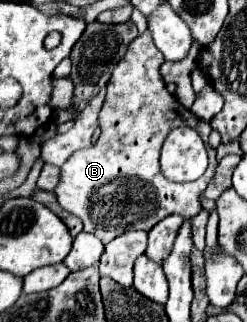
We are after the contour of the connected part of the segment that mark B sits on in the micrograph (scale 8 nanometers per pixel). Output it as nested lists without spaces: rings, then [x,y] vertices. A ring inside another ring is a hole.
[[[149,29],[131,41],[125,57],[117,63],[107,83],[107,97],[99,111],[99,141],[71,155],[61,167],[61,181],[55,189],[59,205],[77,215],[83,221],[83,231],[97,235],[103,243],[113,241],[129,229],[149,231],[173,213],[191,219],[201,211],[199,197],[217,169],[215,149],[207,143],[211,125],[207,121],[199,123],[197,117],[165,89],[159,73],[163,61],[159,49],[153,45],[153,37],[149,37]],[[191,123],[195,123],[193,129],[197,129],[209,147],[209,169],[193,183],[171,183],[159,169],[161,145],[169,131]]]

